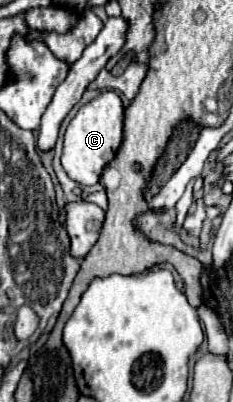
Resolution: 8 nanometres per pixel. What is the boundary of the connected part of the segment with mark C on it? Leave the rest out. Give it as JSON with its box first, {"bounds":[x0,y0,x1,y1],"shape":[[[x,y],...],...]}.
{"bounds":[62,91,124,187],"shape":[[[102,91],[88,105],[80,107],[80,111],[66,129],[64,153],[62,153],[62,167],[72,181],[76,181],[82,187],[98,183],[102,169],[106,167],[106,163],[114,159],[122,143],[122,121],[124,121],[124,107],[114,91]]]}

